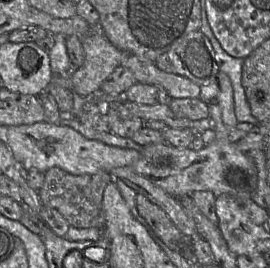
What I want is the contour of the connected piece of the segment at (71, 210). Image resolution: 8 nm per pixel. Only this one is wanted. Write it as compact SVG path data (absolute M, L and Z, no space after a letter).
M53 167L44 172L44 183L38 191L38 195L43 206L58 211L69 226L78 229L102 229L105 221L102 208L103 193L105 187L112 181L111 176L106 172L72 175L60 168Z

